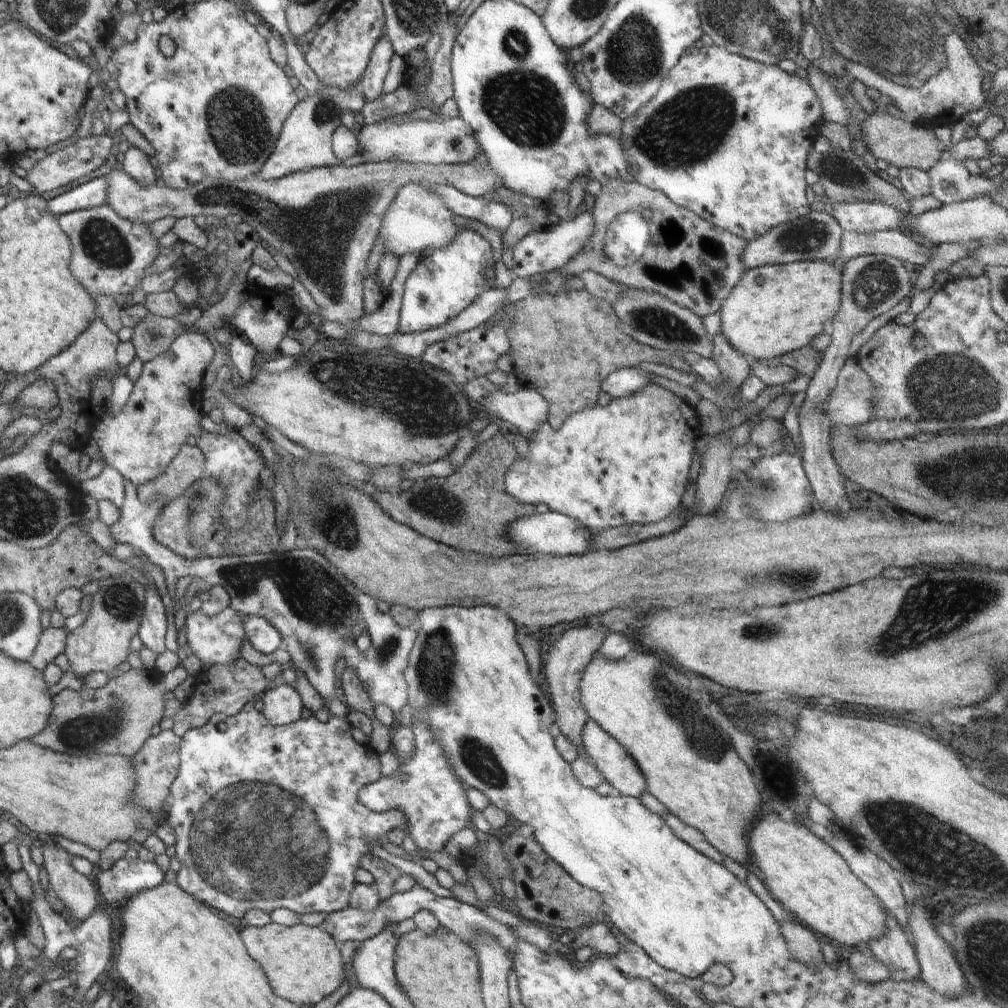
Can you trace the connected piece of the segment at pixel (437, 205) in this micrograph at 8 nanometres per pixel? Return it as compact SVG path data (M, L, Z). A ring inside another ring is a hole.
M411 182L401 186L393 202L385 212L379 236L385 238L385 248L393 250L399 257L403 254L421 253L426 248L433 250L451 245L461 229L452 223L453 212L424 183Z

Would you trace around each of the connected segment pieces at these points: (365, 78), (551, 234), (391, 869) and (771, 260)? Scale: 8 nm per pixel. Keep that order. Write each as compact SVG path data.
M386 36L380 39L380 42L374 47L367 69L355 86L355 89L363 95L366 103L378 99L378 96L382 94L384 78L390 70L390 59L393 53L393 48Z
M586 211L577 217L562 220L554 230L531 230L512 250L512 270L515 276L529 279L534 275L544 275L558 271L567 265L578 253L582 253L591 241L595 231L592 213Z
M372 853L360 856L360 866L368 870L374 877L373 884L381 896L381 904L383 900L394 894L393 886L401 875L400 870L396 866Z
M810 211L803 217L794 221L783 222L769 230L762 237L748 241L747 249L743 254L743 261L748 268L761 267L764 265L779 265L795 263L798 261L828 261L830 264L837 263L841 255L841 240L843 228L840 223L826 211Z

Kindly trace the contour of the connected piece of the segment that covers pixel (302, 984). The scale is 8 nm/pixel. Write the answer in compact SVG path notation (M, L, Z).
M272 922L263 927L247 925L243 929L243 939L251 957L258 961L260 966L263 966L263 971L267 975L272 990L298 1006L311 1007L320 1002L320 1000L332 994L340 986L342 978L345 977L344 964L342 964L342 956L338 952L338 946L332 940L331 934L322 932L320 926L313 927L300 923L293 927L285 927Z

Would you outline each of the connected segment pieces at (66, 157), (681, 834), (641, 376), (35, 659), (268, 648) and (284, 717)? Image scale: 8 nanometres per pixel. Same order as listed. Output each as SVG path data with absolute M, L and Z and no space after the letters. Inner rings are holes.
M108 135L77 138L64 147L48 152L44 159L38 161L30 171L22 173L22 175L32 185L31 190L34 194L40 195L42 192L52 192L56 188L64 188L64 186L72 184L74 180L78 180L80 176L84 176L84 174L100 168L104 162L113 161L110 154L112 143L112 136Z
M666 811L661 817L665 824L668 825L668 828L670 828L682 842L688 843L693 849L705 854L713 861L722 862L722 860L724 860L724 855L718 852L697 828L687 825L683 820L672 815L670 811Z
M623 368L613 373L610 373L601 384L601 391L610 394L613 399L624 398L634 394L644 383L650 383L650 380L647 380L645 376L648 374L634 369L634 368Z
M49 627L42 632L40 644L34 649L28 662L42 672L43 668L65 651L65 643L70 632L65 628Z
M244 618L243 622L248 640L260 654L272 654L284 646L281 634L268 619Z
M290 685L270 686L263 697L263 714L269 723L292 725L302 716L302 700Z

